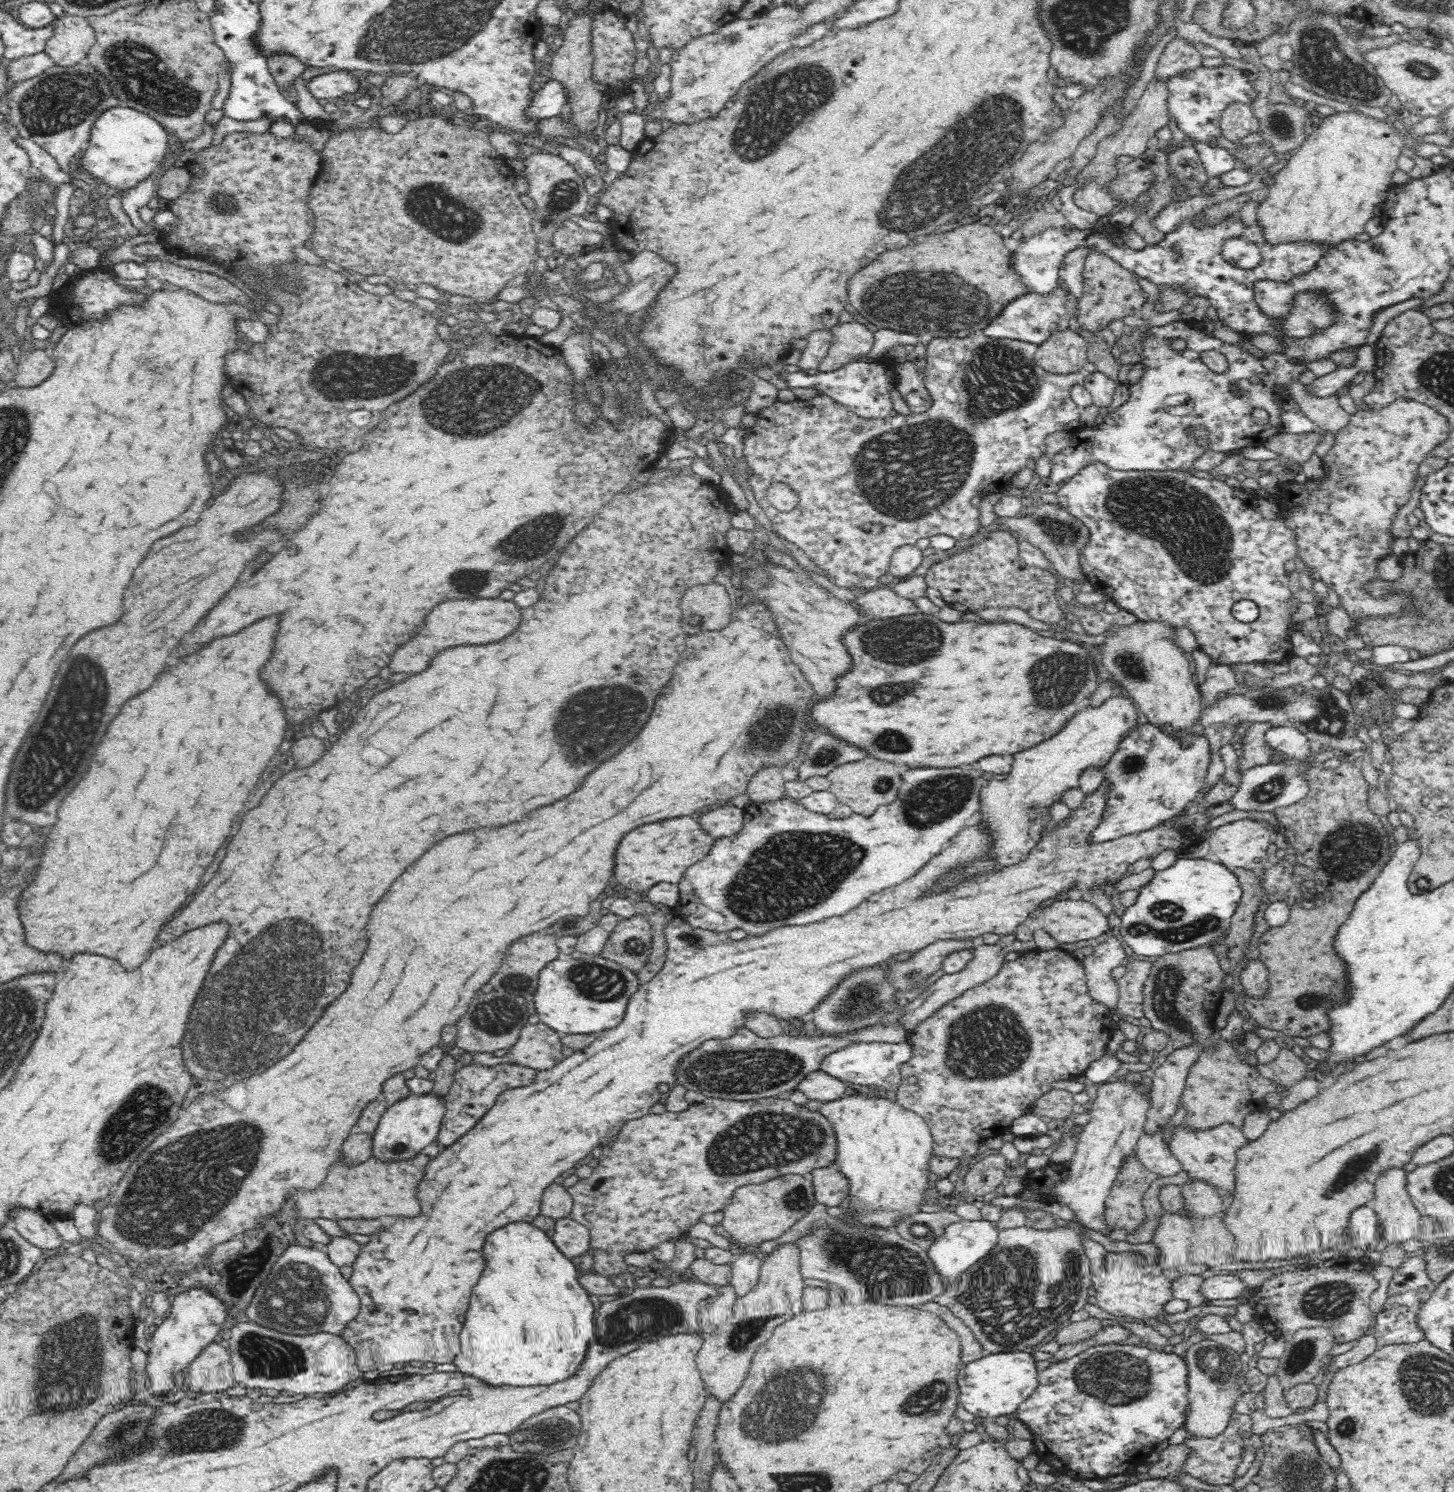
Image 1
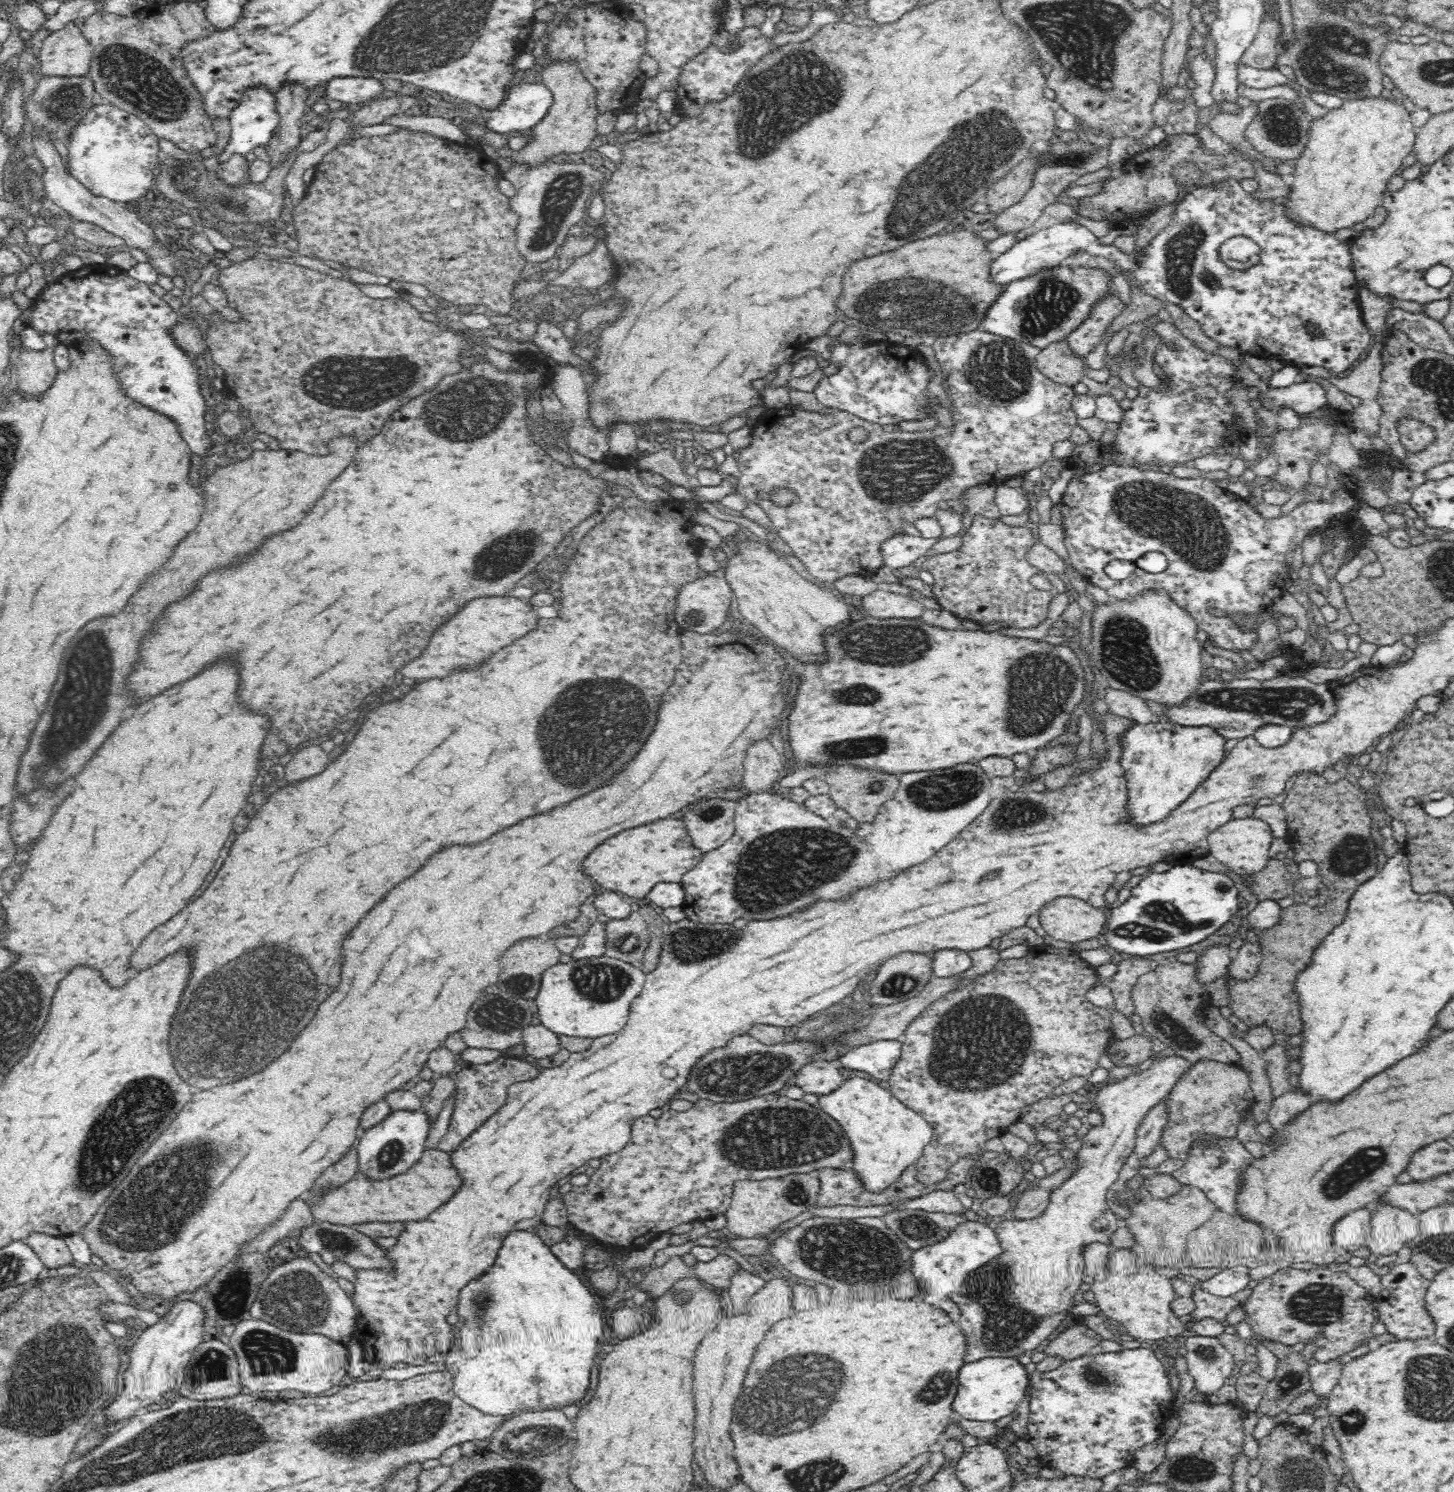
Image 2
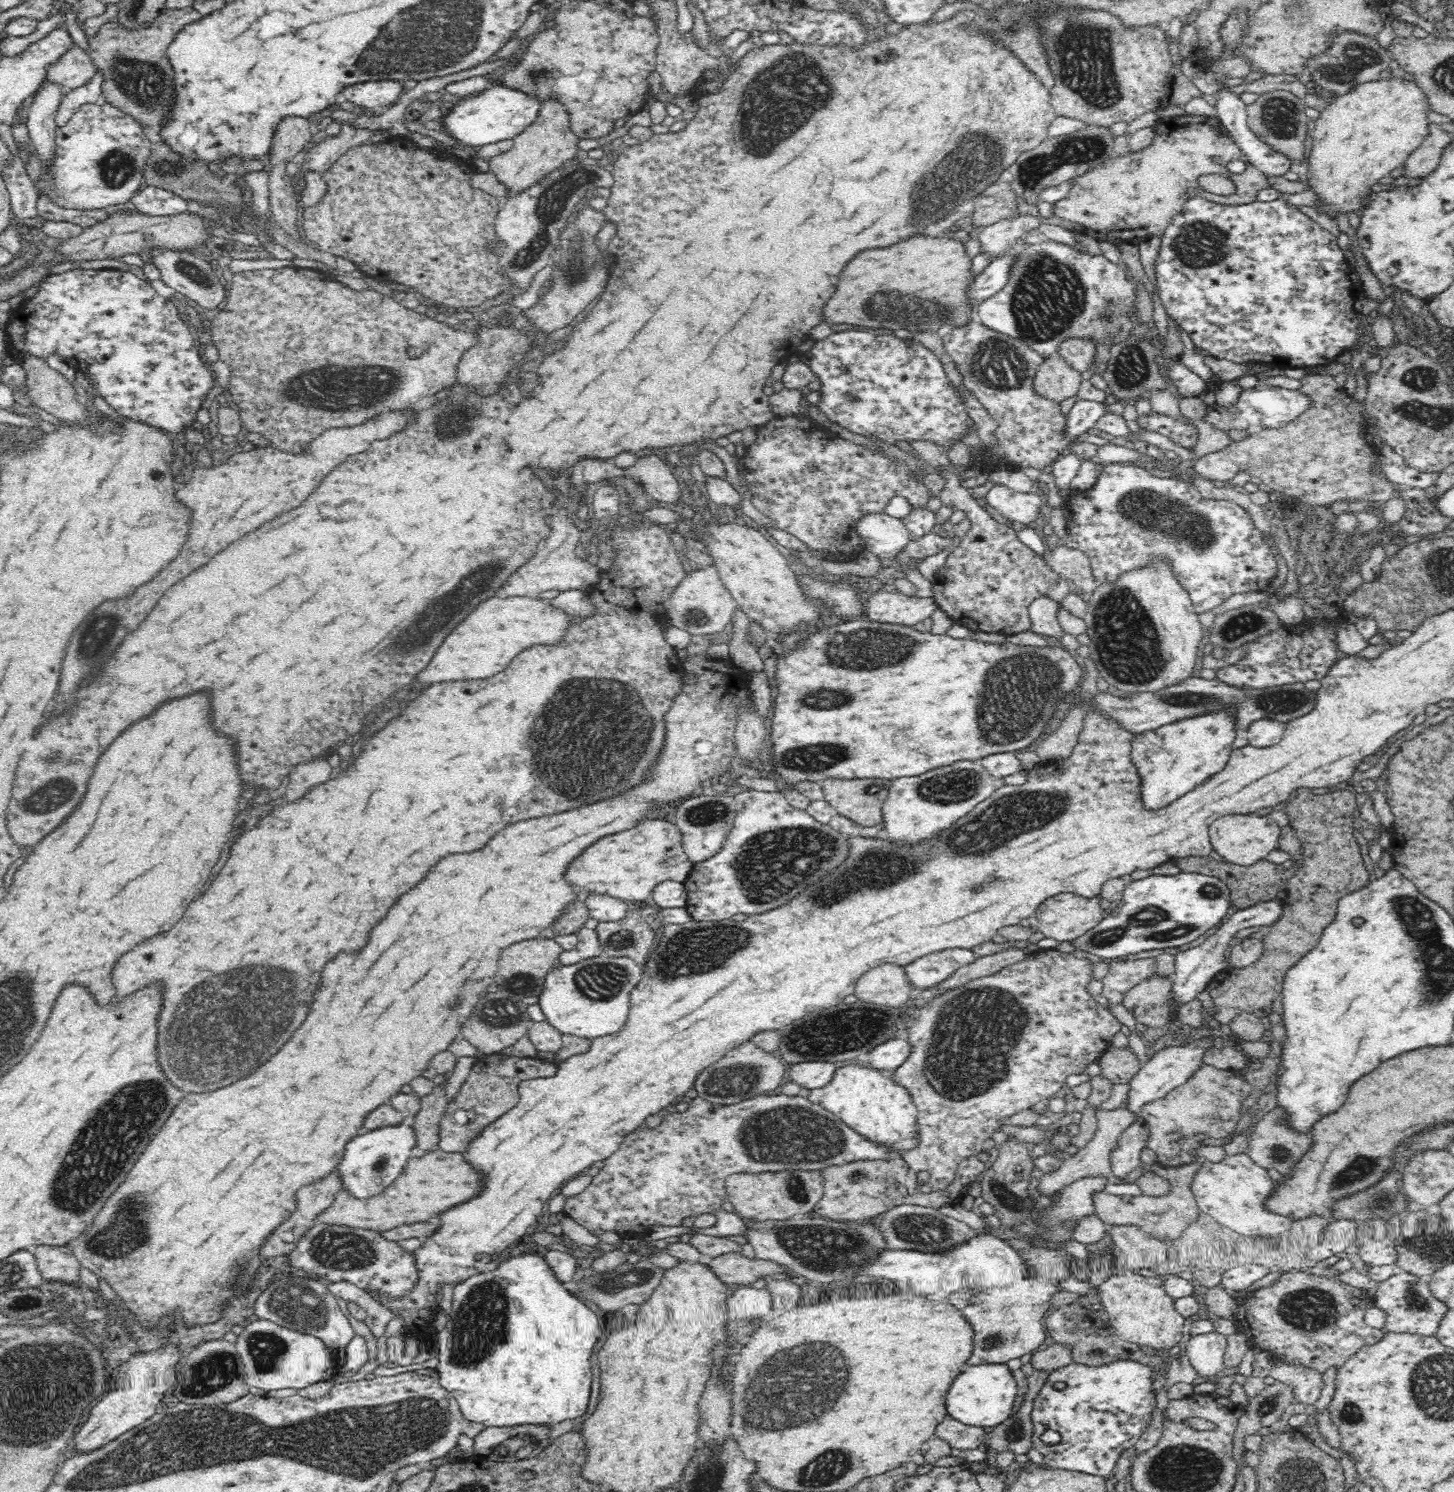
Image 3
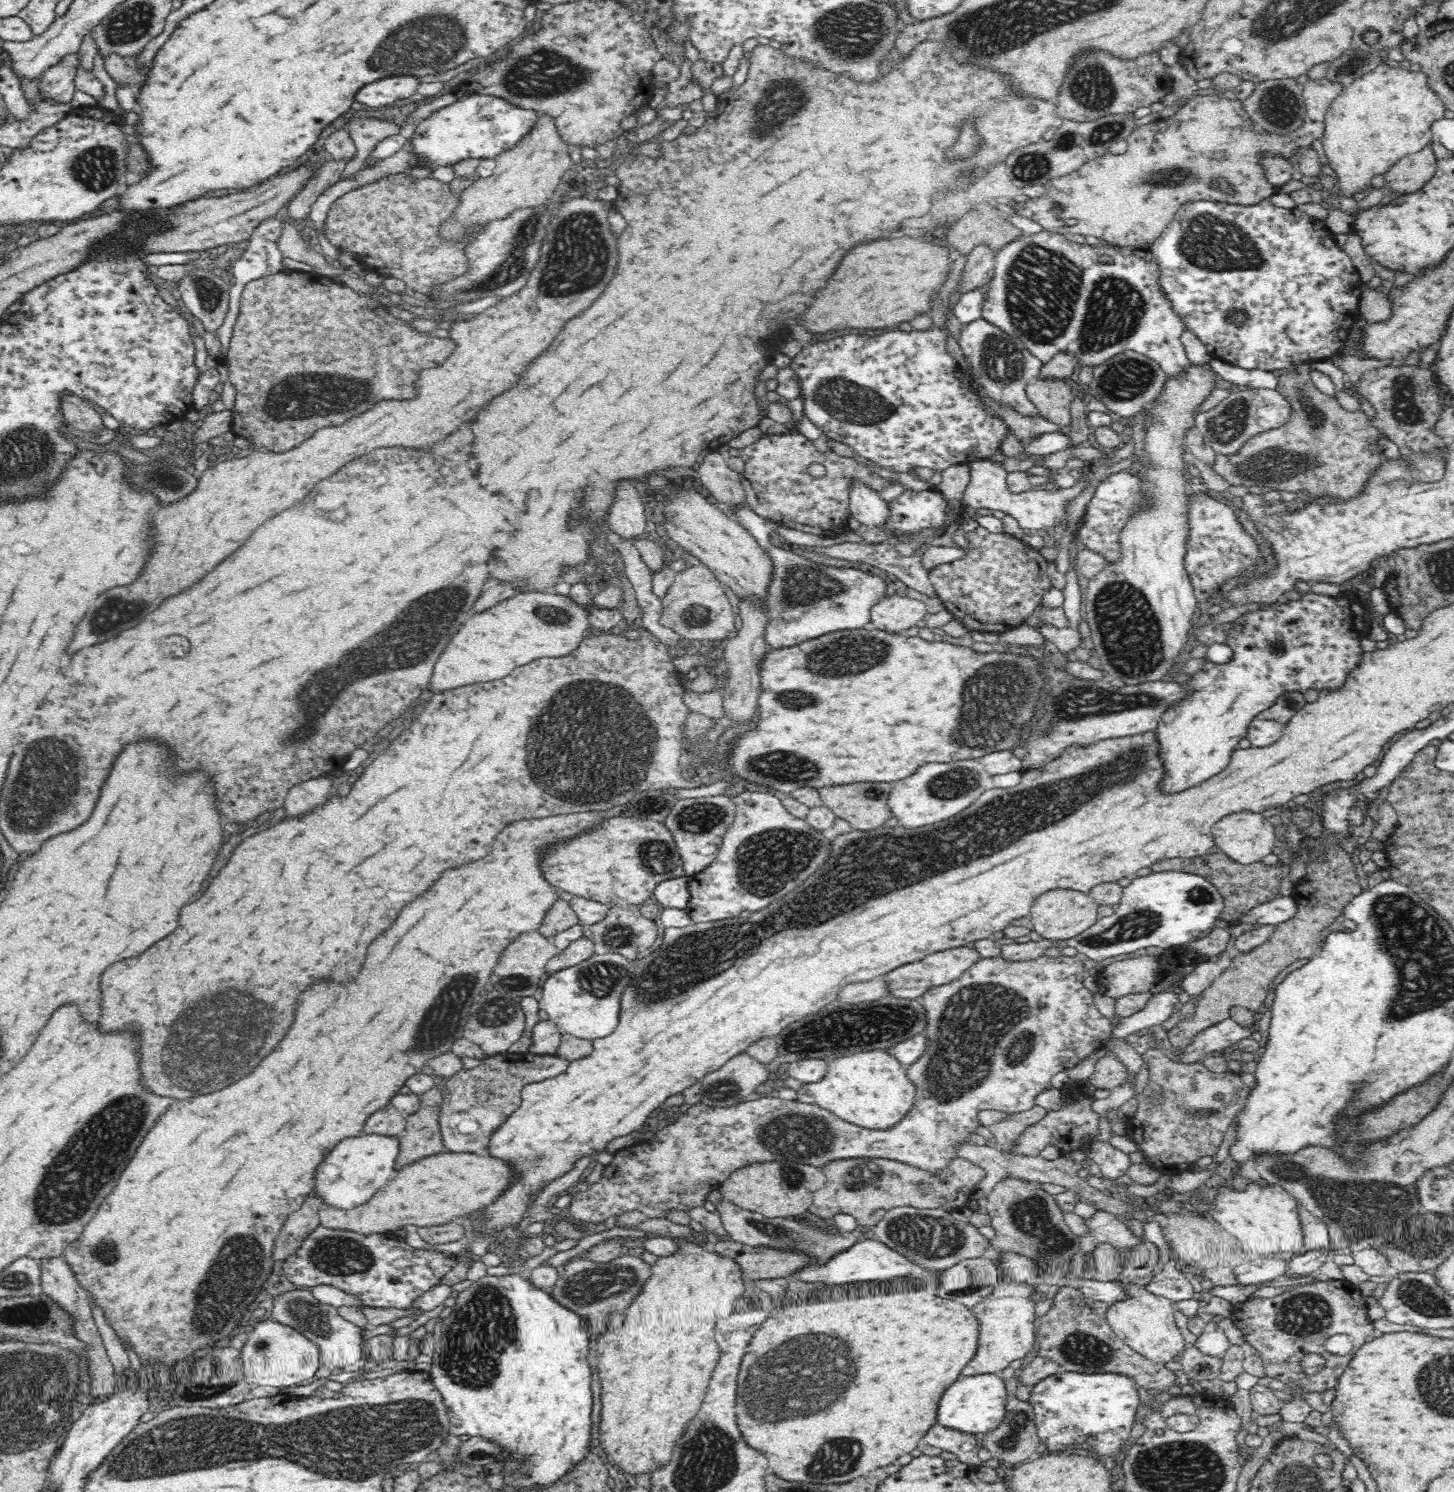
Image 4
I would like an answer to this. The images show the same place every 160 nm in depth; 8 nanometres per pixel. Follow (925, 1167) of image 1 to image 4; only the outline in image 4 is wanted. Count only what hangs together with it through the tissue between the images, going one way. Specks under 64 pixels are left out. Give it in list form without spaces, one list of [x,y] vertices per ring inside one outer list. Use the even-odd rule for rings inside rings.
[[[884,1050],[844,1055],[827,1062],[827,1072],[818,1082],[803,1084],[796,1100],[818,1105],[867,1130],[890,1130],[904,1120],[916,1098],[915,1086],[906,1078],[904,1066]]]

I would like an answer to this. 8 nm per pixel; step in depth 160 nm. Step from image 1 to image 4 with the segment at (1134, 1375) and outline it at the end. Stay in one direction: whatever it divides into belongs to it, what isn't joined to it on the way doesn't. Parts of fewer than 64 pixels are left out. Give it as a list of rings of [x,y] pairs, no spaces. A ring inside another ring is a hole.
[[[1062,1370],[1035,1384],[1031,1390],[1029,1401],[1034,1411],[1039,1442],[1046,1446],[1047,1453],[1085,1453],[1097,1460],[1102,1460],[1108,1456],[1116,1457],[1116,1454],[1120,1453],[1120,1446],[1130,1437],[1134,1422],[1136,1422],[1138,1408],[1140,1408],[1140,1392],[1136,1381],[1126,1373],[1085,1373]]]

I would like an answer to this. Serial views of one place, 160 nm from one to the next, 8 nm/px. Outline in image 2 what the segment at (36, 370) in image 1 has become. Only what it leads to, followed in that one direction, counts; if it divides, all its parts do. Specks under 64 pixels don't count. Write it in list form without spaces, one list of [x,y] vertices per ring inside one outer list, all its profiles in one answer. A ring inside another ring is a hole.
[[[47,346],[42,352],[22,350],[17,361],[17,383],[20,391],[32,397],[38,397],[44,392],[59,371],[53,361],[53,349]]]

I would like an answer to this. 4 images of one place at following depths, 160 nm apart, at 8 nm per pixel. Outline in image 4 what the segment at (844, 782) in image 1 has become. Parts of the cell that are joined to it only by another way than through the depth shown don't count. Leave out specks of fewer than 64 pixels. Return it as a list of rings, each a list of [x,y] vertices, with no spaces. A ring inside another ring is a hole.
[[[852,783],[820,788],[823,805],[838,818],[848,821],[854,830],[871,831],[891,818],[887,804],[891,783]]]

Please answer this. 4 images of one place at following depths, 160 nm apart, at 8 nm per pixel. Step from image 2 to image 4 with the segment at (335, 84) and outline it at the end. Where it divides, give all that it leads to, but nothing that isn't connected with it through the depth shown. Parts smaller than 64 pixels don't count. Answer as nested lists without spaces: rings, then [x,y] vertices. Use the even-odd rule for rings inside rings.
[[[394,76],[372,82],[362,86],[356,94],[354,101],[360,102],[368,109],[386,108],[392,106],[400,98],[412,99],[416,97],[416,90],[420,81],[414,76]]]

